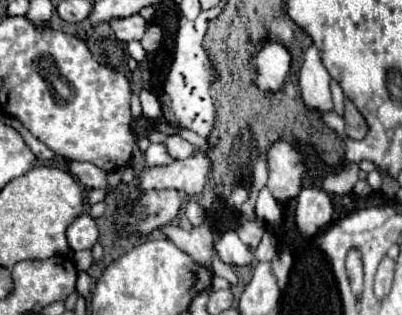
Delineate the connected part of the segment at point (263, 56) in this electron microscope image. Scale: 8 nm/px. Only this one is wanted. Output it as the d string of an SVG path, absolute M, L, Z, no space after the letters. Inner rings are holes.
M265 42L255 56L255 66L257 66L255 84L263 90L279 92L291 68L291 54L279 42Z

